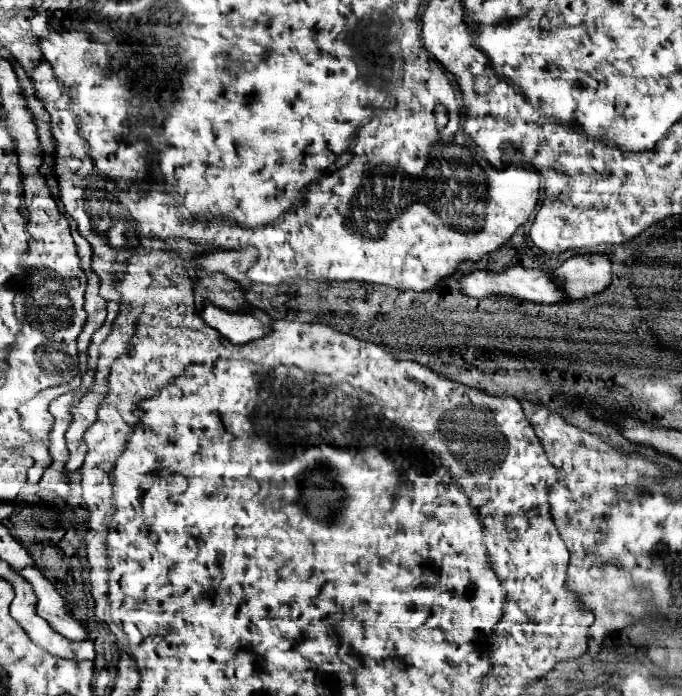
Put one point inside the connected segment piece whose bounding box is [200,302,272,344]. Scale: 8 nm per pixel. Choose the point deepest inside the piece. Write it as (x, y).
(239, 327)

